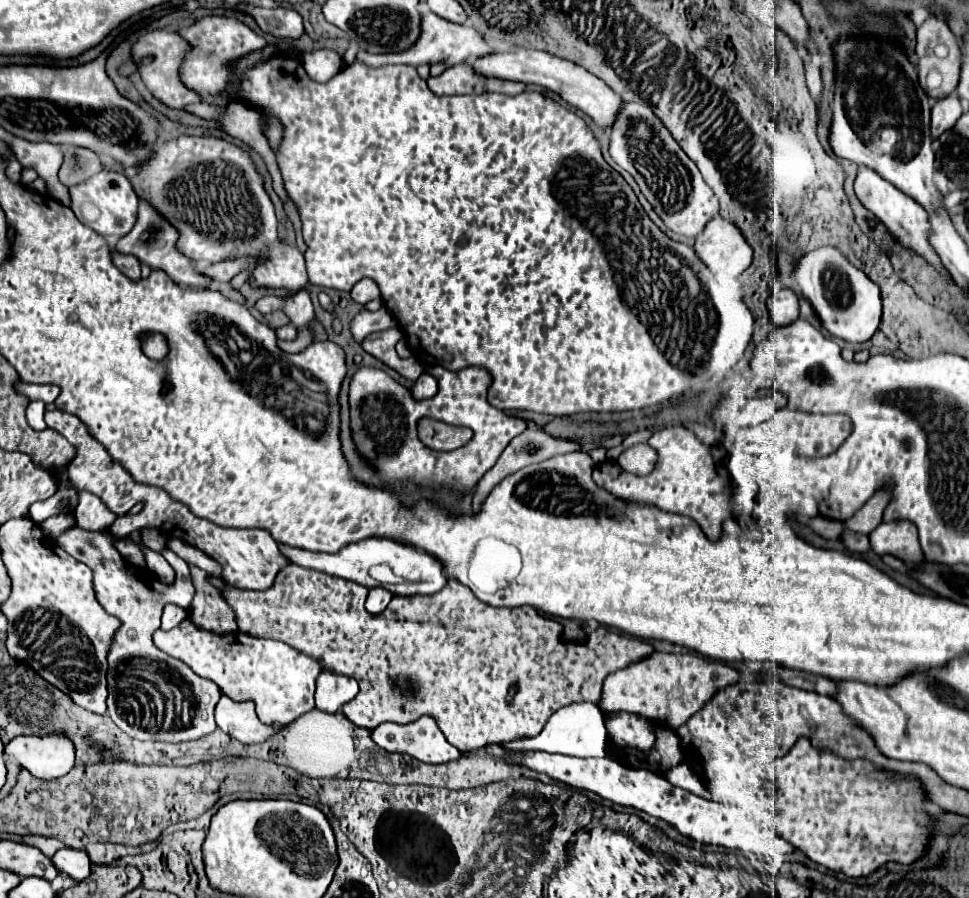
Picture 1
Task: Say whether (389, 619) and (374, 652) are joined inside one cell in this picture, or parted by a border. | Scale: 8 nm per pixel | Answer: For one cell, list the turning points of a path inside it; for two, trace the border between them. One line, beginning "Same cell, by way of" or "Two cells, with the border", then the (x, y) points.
Same cell, by way of (390, 632), (373, 640)

